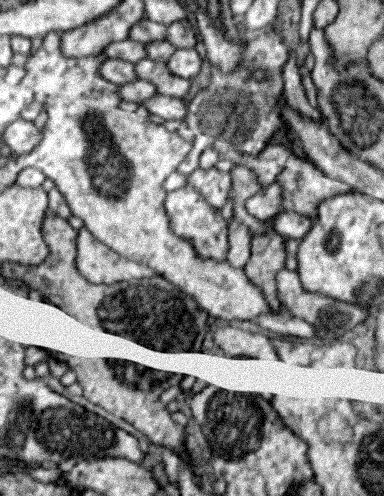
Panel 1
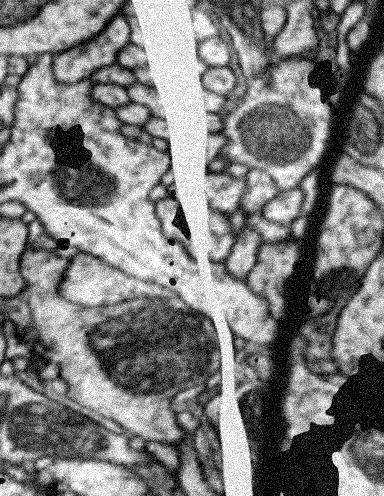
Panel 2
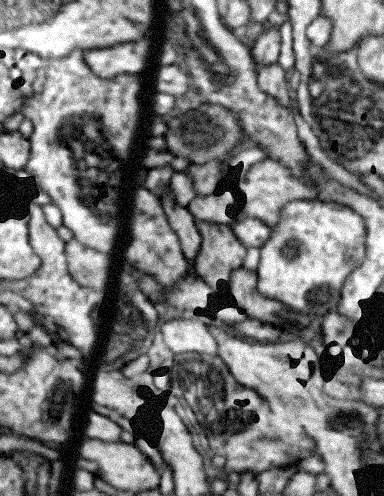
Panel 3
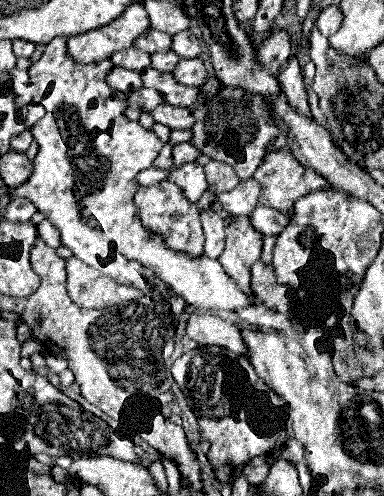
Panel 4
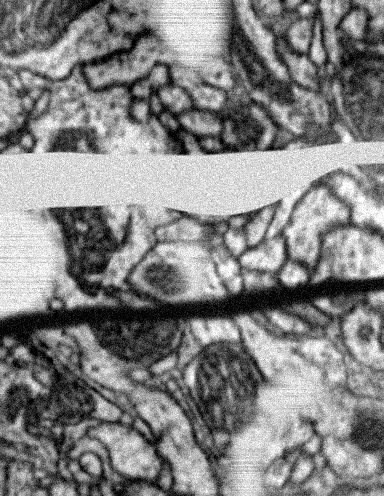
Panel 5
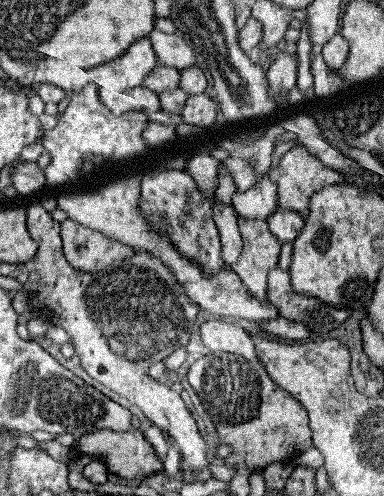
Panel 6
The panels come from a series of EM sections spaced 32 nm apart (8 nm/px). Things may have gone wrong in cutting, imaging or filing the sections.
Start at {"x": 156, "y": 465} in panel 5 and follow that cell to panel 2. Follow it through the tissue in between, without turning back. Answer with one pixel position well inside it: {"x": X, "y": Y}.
{"x": 107, "y": 483}

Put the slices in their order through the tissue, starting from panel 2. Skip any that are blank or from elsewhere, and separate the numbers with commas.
2, 1, 4, 6, 3, 5

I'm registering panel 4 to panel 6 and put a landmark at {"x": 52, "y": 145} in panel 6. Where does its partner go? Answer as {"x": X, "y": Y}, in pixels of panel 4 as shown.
{"x": 41, "y": 133}

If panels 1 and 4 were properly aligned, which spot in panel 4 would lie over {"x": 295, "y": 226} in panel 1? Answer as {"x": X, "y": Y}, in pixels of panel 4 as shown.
{"x": 269, "y": 222}

